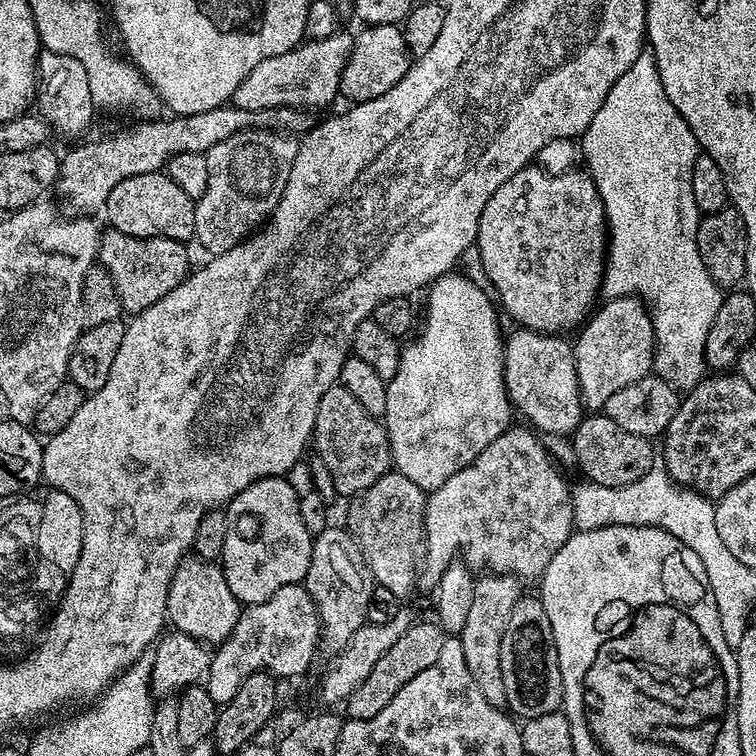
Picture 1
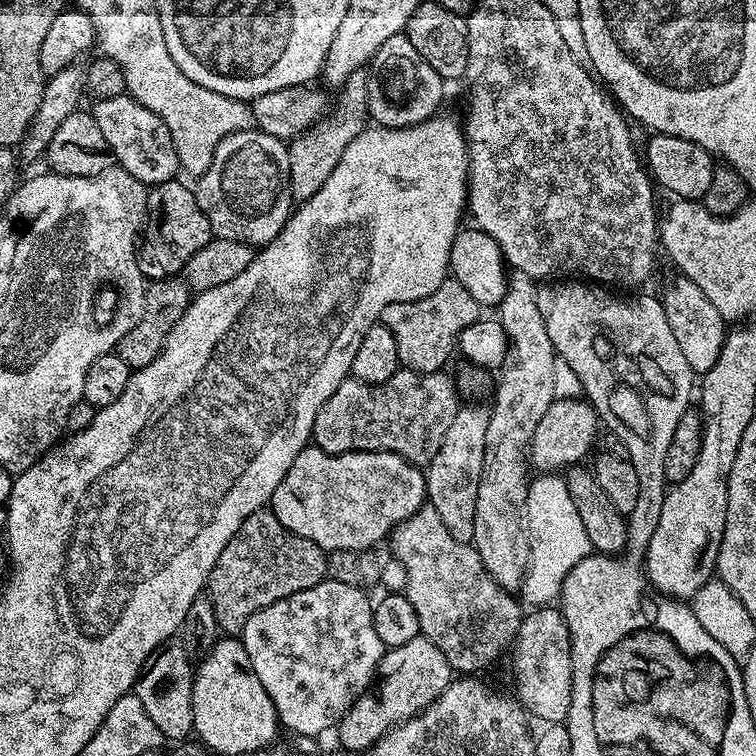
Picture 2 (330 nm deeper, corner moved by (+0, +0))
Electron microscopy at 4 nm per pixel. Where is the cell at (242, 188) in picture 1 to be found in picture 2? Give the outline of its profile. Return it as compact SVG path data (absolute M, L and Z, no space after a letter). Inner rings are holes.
M255 127L243 128L240 132L231 132L214 150L214 158L210 158L210 166L195 181L194 191L198 206L202 206L202 214L212 227L213 237L221 240L233 240L253 246L269 244L284 228L284 223L294 211L294 201L290 190L290 154L288 144L274 138L274 134L266 134Z

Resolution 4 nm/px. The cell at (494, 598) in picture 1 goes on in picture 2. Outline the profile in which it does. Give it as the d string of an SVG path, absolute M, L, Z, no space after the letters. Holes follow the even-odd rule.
M513 271L507 277L505 296L498 305L498 319L506 330L508 354L499 369L498 379L494 384L496 405L491 405L486 426L486 454L482 454L482 478L478 482L478 506L474 506L474 534L471 545L478 558L482 558L482 566L494 578L500 588L515 593L530 562L530 542L524 518L524 504L530 483L530 445L534 438L534 430L538 422L542 422L542 414L550 410L552 401L557 399L554 390L554 362L558 359L554 346L550 342L550 334L546 331L546 318L542 318L542 310L538 310L537 281L532 277Z

